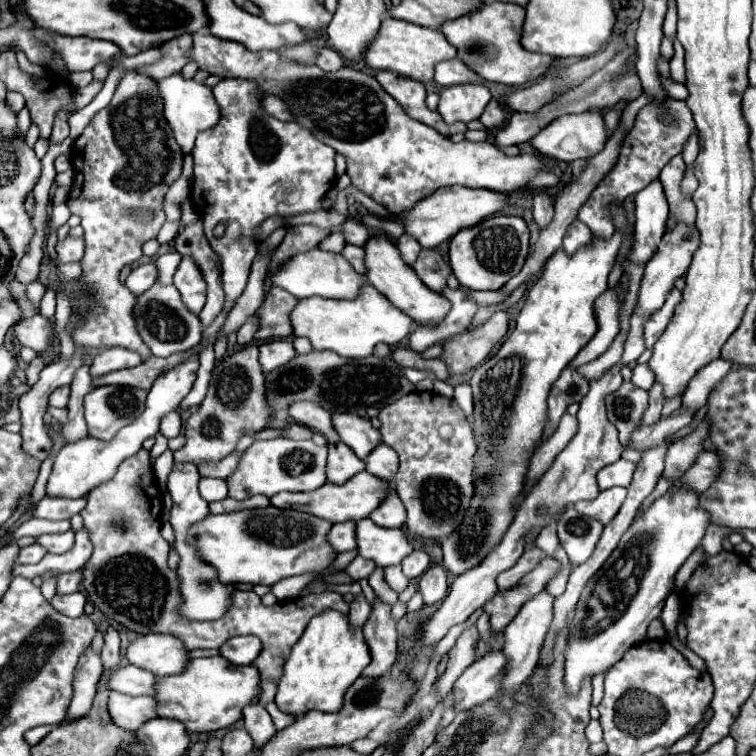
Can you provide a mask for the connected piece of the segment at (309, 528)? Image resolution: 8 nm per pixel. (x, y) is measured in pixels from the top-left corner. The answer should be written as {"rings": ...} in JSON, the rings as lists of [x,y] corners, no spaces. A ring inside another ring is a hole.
{"rings":[[[275,506],[247,508],[227,514],[209,514],[205,520],[191,526],[187,542],[197,550],[197,556],[213,566],[223,584],[249,582],[271,586],[287,576],[317,572],[331,574],[327,568],[337,556],[325,534],[331,524],[299,510],[283,510]]]}

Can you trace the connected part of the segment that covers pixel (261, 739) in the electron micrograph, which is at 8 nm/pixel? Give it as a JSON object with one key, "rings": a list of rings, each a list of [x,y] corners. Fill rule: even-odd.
{"rings":[[[261,704],[245,706],[243,724],[255,742],[255,750],[261,750],[277,732],[277,728],[271,722],[271,716],[267,714],[267,710]]]}

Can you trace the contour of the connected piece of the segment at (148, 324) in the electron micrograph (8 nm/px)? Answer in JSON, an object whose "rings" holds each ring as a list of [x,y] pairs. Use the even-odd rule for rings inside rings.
{"rings":[[[155,282],[147,292],[139,294],[133,308],[133,318],[141,340],[149,346],[153,356],[171,356],[175,352],[185,352],[201,342],[201,322],[199,318],[181,302],[179,290],[169,284]]]}

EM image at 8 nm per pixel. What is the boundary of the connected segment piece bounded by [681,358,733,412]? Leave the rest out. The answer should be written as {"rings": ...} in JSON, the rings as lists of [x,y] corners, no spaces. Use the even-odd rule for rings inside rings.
{"rings":[[[715,360],[711,364],[707,364],[705,368],[699,370],[699,374],[689,382],[687,392],[683,394],[683,404],[681,408],[687,410],[699,410],[707,404],[707,396],[713,390],[713,386],[733,368],[733,362],[729,360]]]}

